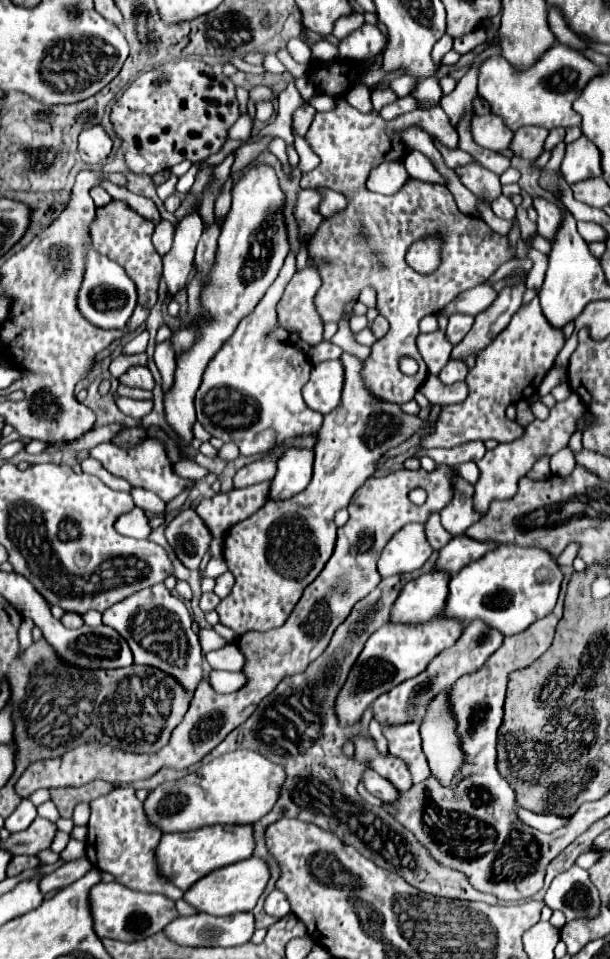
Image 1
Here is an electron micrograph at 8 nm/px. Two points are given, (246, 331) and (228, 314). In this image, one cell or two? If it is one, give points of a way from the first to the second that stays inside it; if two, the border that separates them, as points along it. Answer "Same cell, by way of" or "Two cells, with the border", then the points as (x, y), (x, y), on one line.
Two cells, with the border (206, 368), (209, 360), (235, 333), (242, 317), (248, 316), (255, 309), (255, 306), (261, 301), (261, 298), (263, 298), (274, 282)

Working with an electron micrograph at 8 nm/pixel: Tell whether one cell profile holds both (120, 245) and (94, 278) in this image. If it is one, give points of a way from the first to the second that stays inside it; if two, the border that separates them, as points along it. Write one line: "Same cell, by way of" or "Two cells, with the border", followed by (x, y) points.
Two cells, with the border (92, 247), (97, 252), (107, 256), (107, 258), (114, 260), (119, 266), (122, 266), (125, 272), (134, 280), (134, 283), (137, 285), (138, 305)

